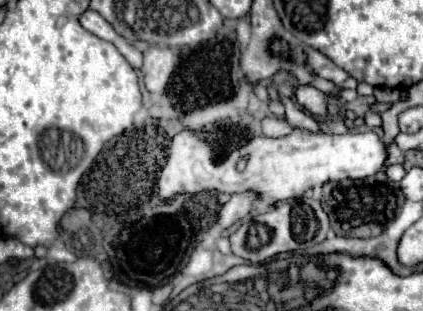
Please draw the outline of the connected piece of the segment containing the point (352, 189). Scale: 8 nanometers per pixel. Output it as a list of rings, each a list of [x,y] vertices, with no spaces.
[[[377,172],[375,176],[367,176],[361,180],[343,180],[343,182],[329,182],[323,186],[323,210],[331,220],[331,228],[337,236],[351,236],[351,238],[367,238],[379,236],[383,230],[393,222],[395,212],[403,210],[405,196],[399,190],[397,182],[391,182],[385,172]]]

